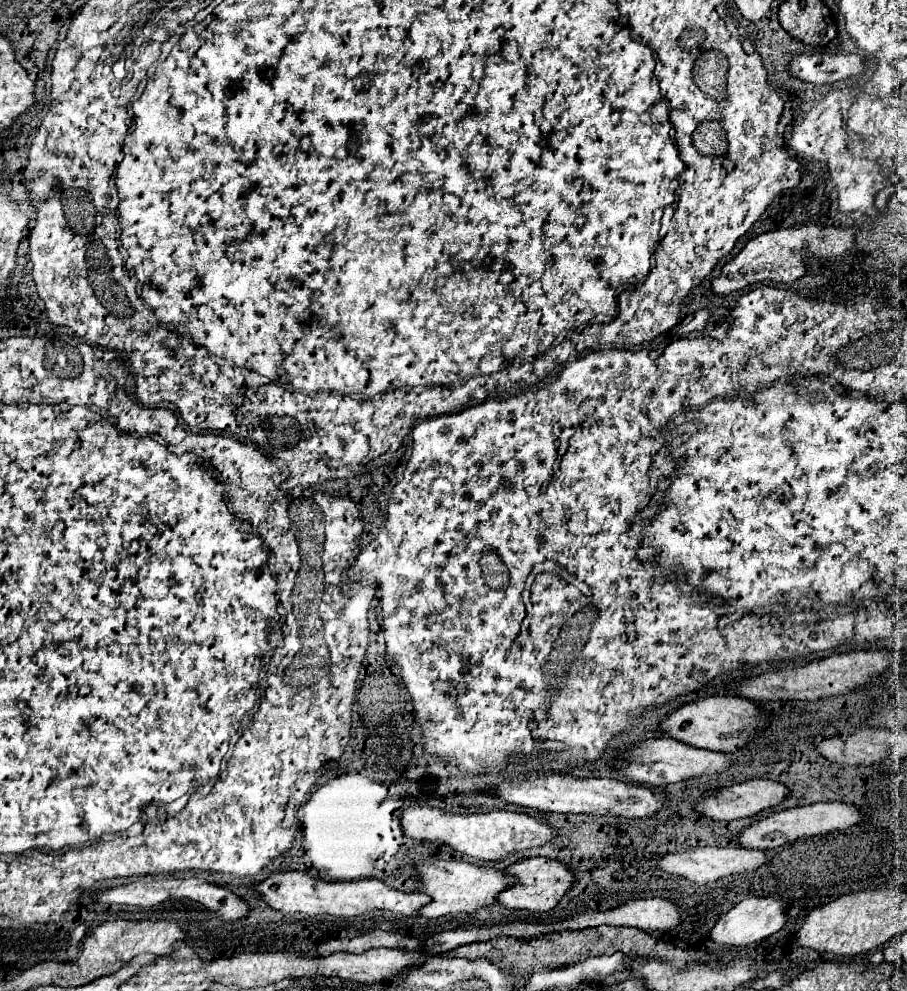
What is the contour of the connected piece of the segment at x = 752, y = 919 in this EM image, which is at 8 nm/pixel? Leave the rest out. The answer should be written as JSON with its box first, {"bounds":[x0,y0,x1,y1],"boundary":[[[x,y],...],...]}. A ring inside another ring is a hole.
{"bounds":[711,896,787,948],"boundary":[[[749,896],[745,900],[741,900],[739,904],[735,904],[717,924],[715,928],[711,930],[711,940],[717,942],[719,946],[727,946],[727,948],[733,948],[733,946],[747,946],[747,944],[753,944],[757,940],[763,940],[775,932],[779,932],[785,924],[787,916],[785,916],[785,906],[781,900],[777,898],[759,898],[759,896]]]}

